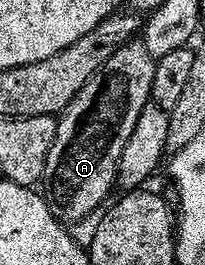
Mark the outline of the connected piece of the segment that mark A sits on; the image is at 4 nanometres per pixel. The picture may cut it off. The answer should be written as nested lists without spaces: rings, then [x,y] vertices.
[[[142,42],[126,44],[105,62],[103,69],[58,117],[57,138],[53,150],[49,150],[41,188],[49,210],[64,225],[88,218],[112,199],[111,191],[117,188],[121,154],[125,154],[125,146],[129,146],[129,138],[133,138],[141,110],[151,103],[155,61]]]

